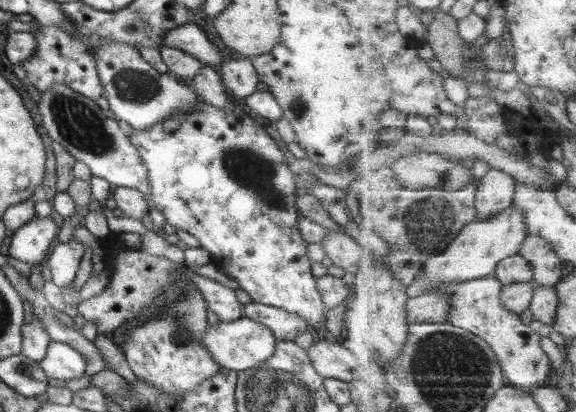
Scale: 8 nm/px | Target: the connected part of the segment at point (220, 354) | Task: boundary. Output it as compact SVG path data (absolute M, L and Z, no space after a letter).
M243 316L232 321L219 321L216 325L207 324L200 340L211 360L214 360L221 369L233 370L236 373L265 362L273 354L276 343L268 328Z

